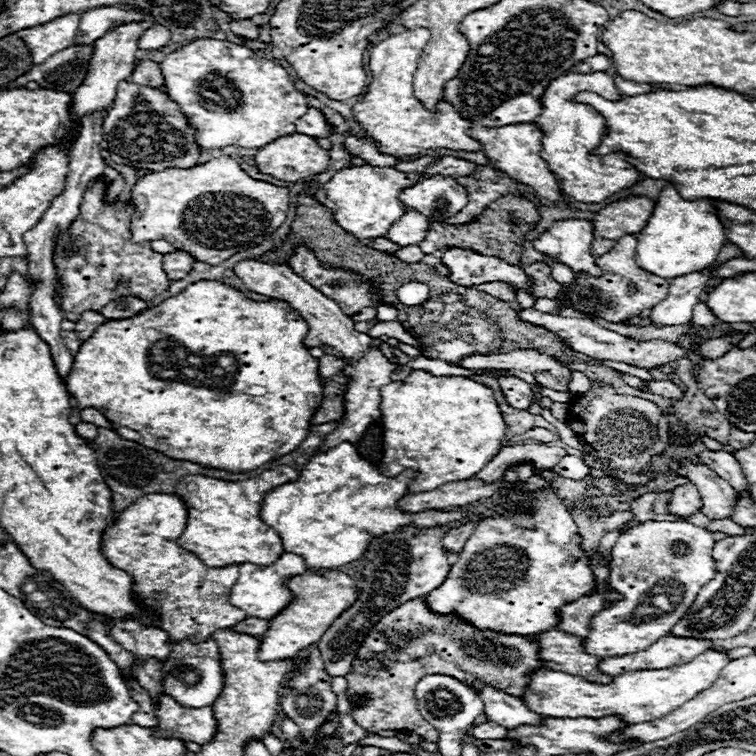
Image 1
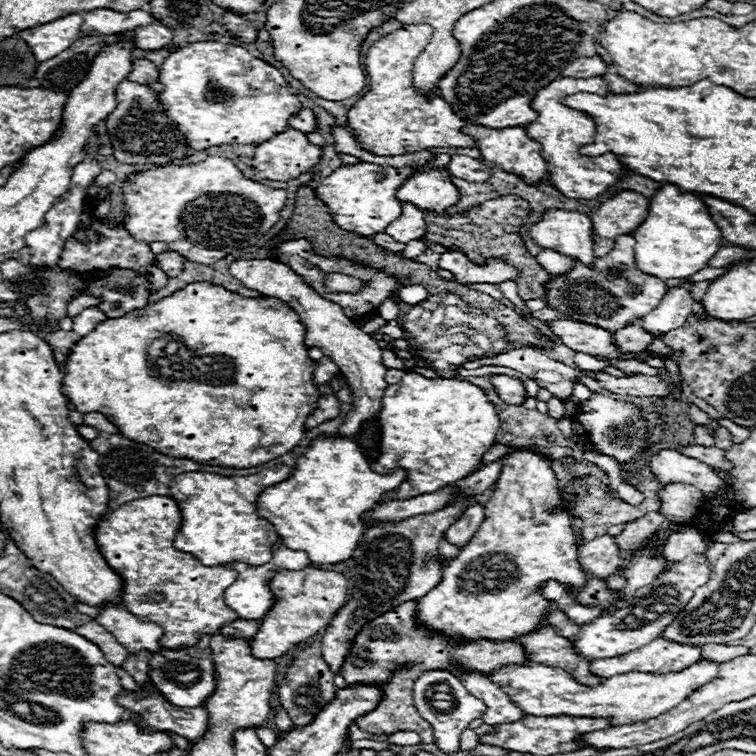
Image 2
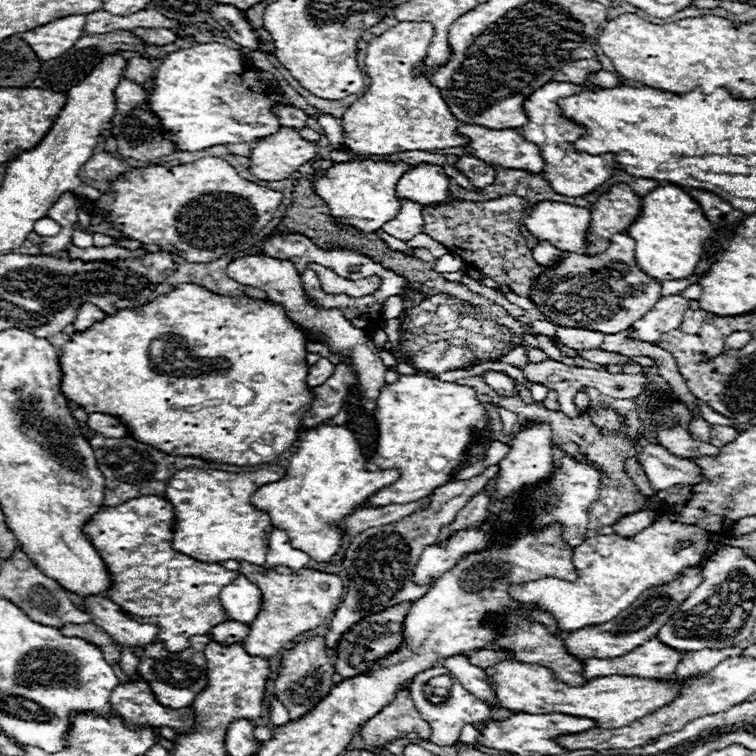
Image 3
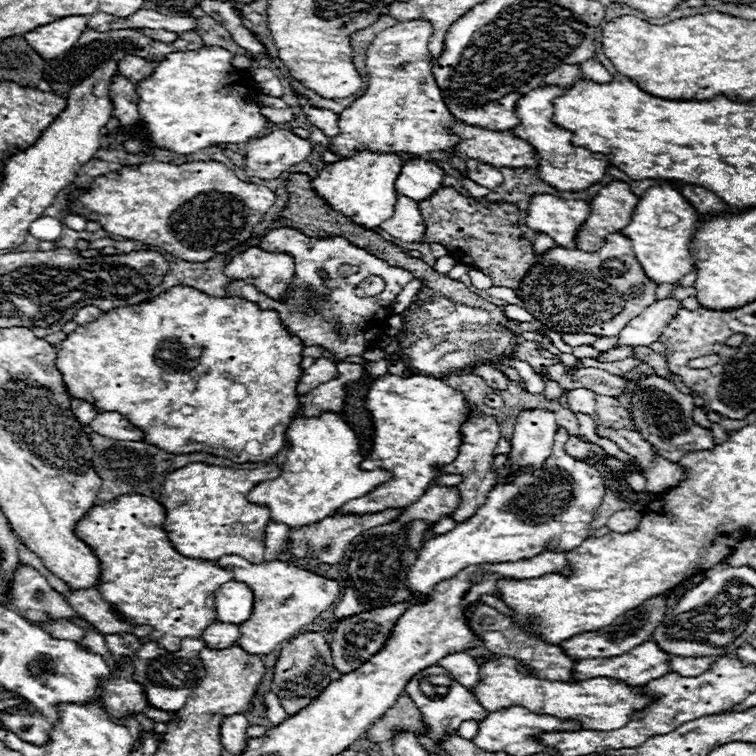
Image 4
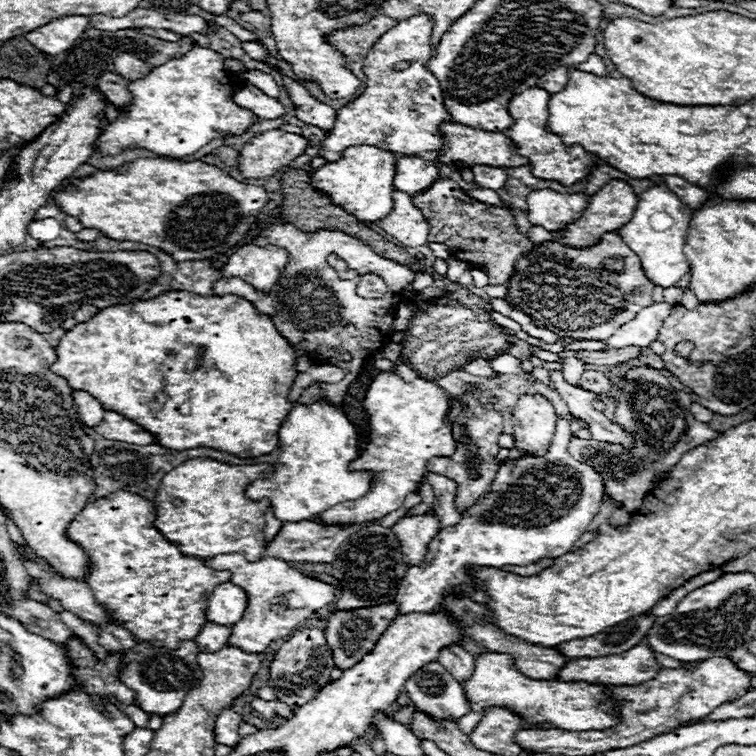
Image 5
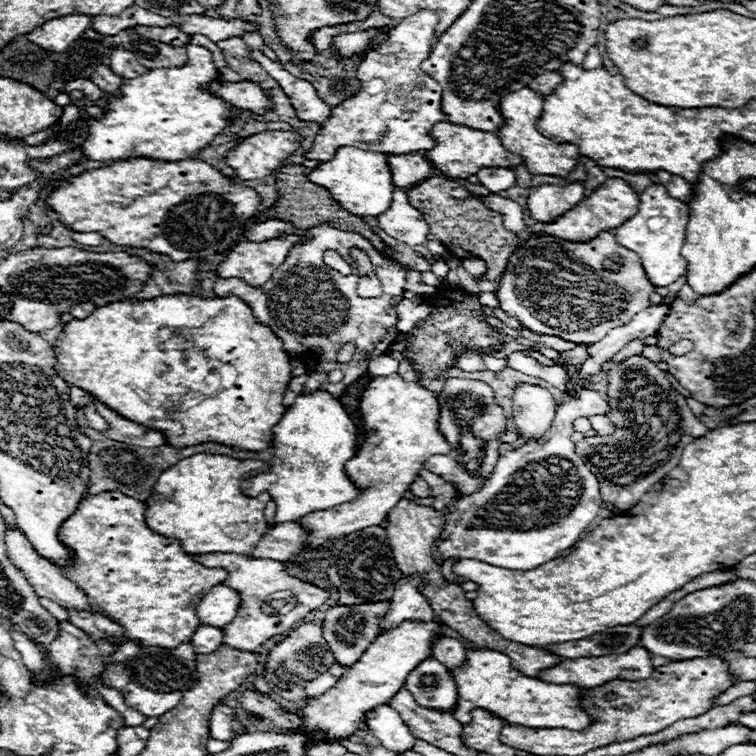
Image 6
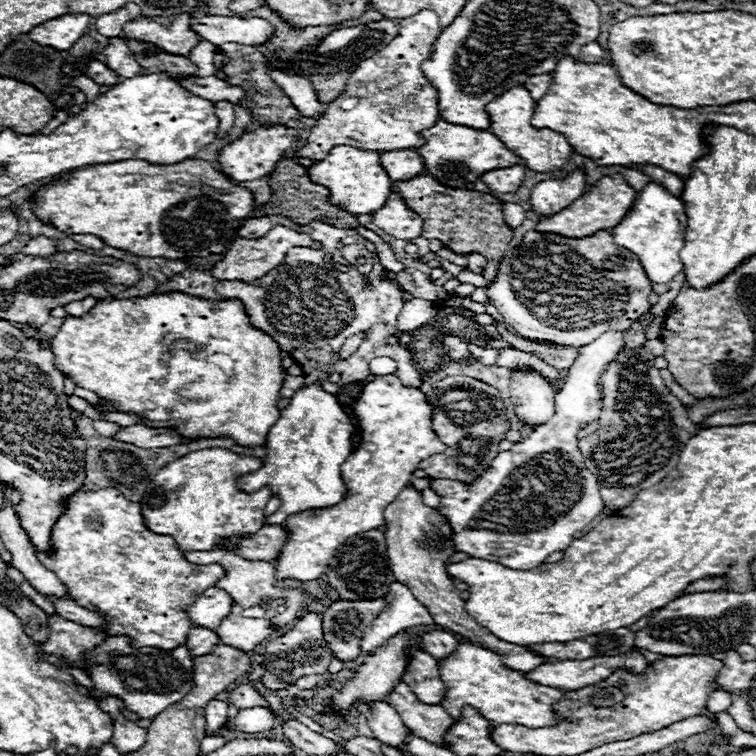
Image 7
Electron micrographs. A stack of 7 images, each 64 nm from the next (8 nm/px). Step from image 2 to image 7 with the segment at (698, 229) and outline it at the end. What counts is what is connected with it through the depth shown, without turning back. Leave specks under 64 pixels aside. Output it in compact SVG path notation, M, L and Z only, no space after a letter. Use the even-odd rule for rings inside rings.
M656 182L646 184L638 196L624 220L612 228L614 242L630 252L634 252L646 270L646 276L654 284L668 284L676 274L684 270L684 264L680 260L680 250L684 246L684 226L686 226L686 212L680 198L672 196L666 188L662 188Z

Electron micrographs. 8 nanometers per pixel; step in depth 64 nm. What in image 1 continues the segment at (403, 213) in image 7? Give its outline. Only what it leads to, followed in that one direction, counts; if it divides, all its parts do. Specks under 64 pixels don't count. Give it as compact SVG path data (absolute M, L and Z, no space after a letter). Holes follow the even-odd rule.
M406 208L402 220L394 222L386 236L398 246L410 246L420 244L426 238L426 232L428 232L428 218L412 208Z

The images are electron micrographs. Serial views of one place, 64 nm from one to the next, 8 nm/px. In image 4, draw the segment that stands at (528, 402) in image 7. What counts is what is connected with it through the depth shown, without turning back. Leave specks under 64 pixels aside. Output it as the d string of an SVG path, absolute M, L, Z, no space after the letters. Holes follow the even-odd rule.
M522 410L514 422L514 436L510 440L510 472L518 472L526 466L544 464L552 454L552 442L556 434L556 418L550 410Z

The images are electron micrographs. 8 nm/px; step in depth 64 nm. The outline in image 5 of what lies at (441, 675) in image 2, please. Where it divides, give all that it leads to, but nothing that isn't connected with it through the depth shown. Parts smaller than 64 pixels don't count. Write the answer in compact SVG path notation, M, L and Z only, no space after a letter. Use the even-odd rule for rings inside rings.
M428 662L416 674L412 674L406 680L404 690L418 710L430 712L430 716L434 716L436 720L458 720L460 716L464 716L470 710L460 682L456 682L454 676L450 672L446 672L446 668L442 668L442 664L438 664L438 662ZM422 674L436 674L444 682L442 692L438 692L438 694L424 692L420 686Z

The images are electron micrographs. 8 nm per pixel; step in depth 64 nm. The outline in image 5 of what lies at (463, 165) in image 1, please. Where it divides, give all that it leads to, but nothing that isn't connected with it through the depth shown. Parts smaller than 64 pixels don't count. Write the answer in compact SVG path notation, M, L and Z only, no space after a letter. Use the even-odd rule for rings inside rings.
M474 166L474 182L488 190L500 190L508 182L508 174L504 168L492 168L492 166Z

